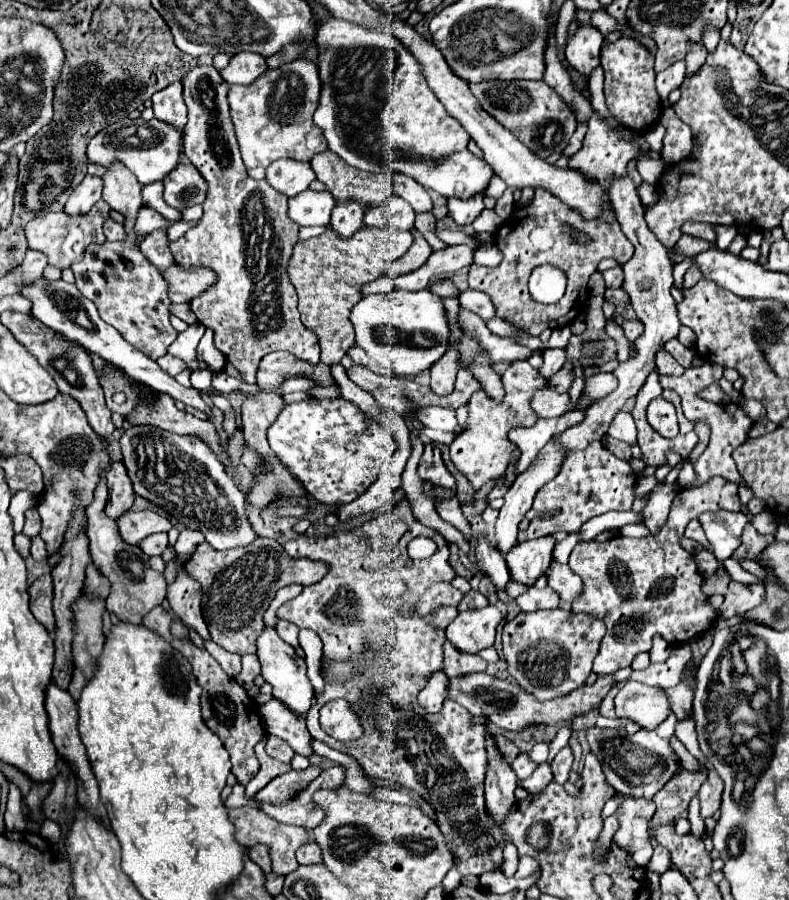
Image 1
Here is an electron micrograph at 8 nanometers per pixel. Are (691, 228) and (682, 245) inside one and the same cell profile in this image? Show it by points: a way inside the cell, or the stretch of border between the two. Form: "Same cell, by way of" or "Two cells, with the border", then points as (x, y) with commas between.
Two cells, with the border (684, 233), (691, 234), (691, 236), (697, 236), (697, 238), (704, 238), (709, 242), (714, 242)

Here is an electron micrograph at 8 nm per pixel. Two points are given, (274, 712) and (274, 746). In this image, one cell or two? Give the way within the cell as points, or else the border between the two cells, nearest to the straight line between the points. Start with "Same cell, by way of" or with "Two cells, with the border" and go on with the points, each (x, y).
Two cells, with the border (270, 735), (278, 736), (279, 738), (285, 740), (285, 742), (289, 744), (289, 746), (291, 746), (291, 748), (296, 753)

